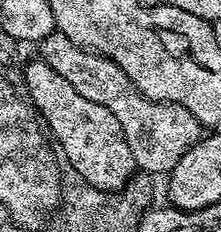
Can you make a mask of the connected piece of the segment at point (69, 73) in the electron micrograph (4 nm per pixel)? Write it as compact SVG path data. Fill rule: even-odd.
M59 32L46 36L41 42L45 45L44 54L47 55L48 61L52 62L63 79L72 84L87 100L102 104L116 113L131 139L130 147L135 150L144 172L153 176L171 174L174 164L178 164L178 160L186 156L189 148L200 141L201 124L194 120L194 116L190 116L190 112L186 112L186 108L169 102L152 102L142 96L142 92L134 88L122 68L118 68L118 64L114 64L110 59L74 44L74 40Z

